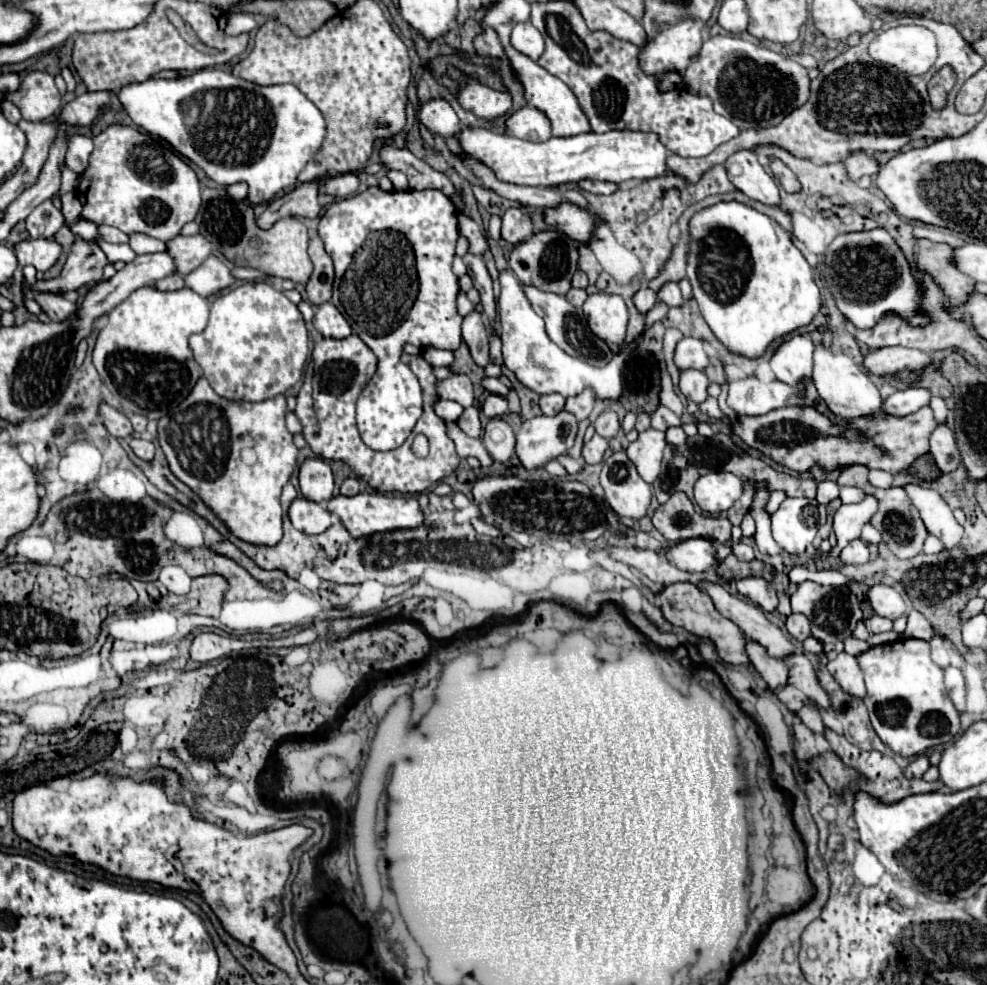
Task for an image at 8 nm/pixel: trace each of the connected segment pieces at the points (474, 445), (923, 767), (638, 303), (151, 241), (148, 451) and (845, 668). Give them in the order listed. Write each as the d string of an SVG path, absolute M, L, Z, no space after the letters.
M448 422L448 424L446 424L446 432L448 432L450 440L454 442L458 456L462 456L462 458L466 458L466 456L476 456L476 458L480 460L482 466L492 464L492 458L490 458L488 452L484 450L482 440L466 436L466 434L464 434L464 432L454 424L454 422Z
M920 754L920 756L916 756L916 758L908 764L908 768L904 770L904 774L906 774L908 778L922 778L922 774L928 770L928 766L930 766L928 756Z
M640 288L640 290L632 296L632 302L634 302L634 306L638 308L640 314L648 314L648 310L652 310L654 304L656 304L656 294L654 294L654 290L650 290L650 288Z
M132 234L130 240L128 240L130 248L136 252L136 254L148 254L148 252L162 252L166 246L162 240L156 240L152 236L146 236L146 234Z
M130 438L128 444L130 444L130 448L134 450L136 456L140 456L144 460L152 460L154 458L154 444L152 442L142 440L142 438Z
M840 652L834 660L826 664L830 674L840 682L842 690L848 694L856 694L858 698L866 696L866 684L864 684L864 672L856 660L856 656L850 656L846 652Z

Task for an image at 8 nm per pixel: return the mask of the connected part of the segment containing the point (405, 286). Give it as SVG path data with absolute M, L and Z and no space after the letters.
M368 188L362 194L336 200L320 218L318 234L326 252L334 260L336 270L332 302L378 358L378 370L362 390L356 404L360 438L372 450L386 452L398 448L412 434L412 428L422 414L422 390L412 370L400 362L402 346L410 342L416 346L458 350L462 342L462 318L456 312L458 278L452 272L452 258L458 240L456 216L458 212L450 198L440 194L440 190L384 192L380 188Z

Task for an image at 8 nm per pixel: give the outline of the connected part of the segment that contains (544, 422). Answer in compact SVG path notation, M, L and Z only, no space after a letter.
M572 412L556 416L534 416L516 432L516 454L524 468L544 466L548 460L568 452L576 440L578 420Z

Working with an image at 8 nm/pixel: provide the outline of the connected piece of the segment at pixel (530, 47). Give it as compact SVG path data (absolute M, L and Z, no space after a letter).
M520 22L512 28L510 44L532 60L536 60L544 52L544 38L530 22Z

